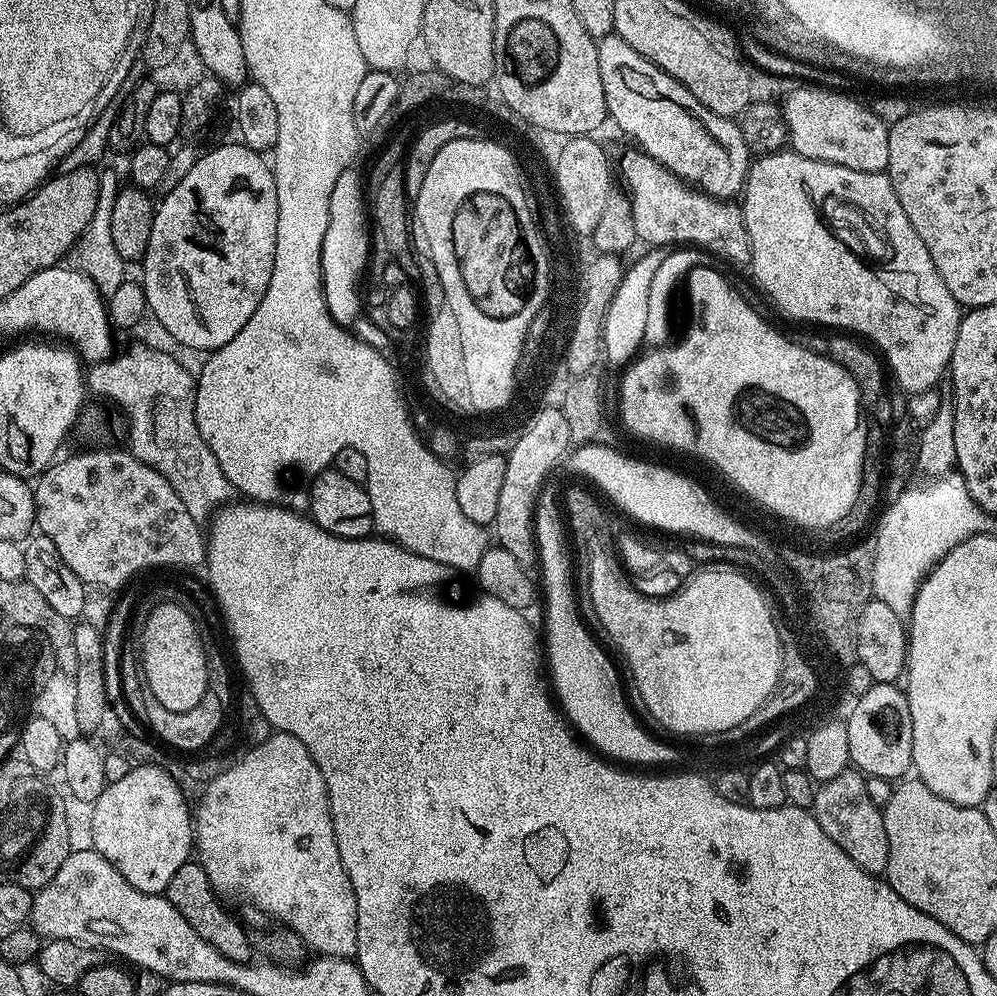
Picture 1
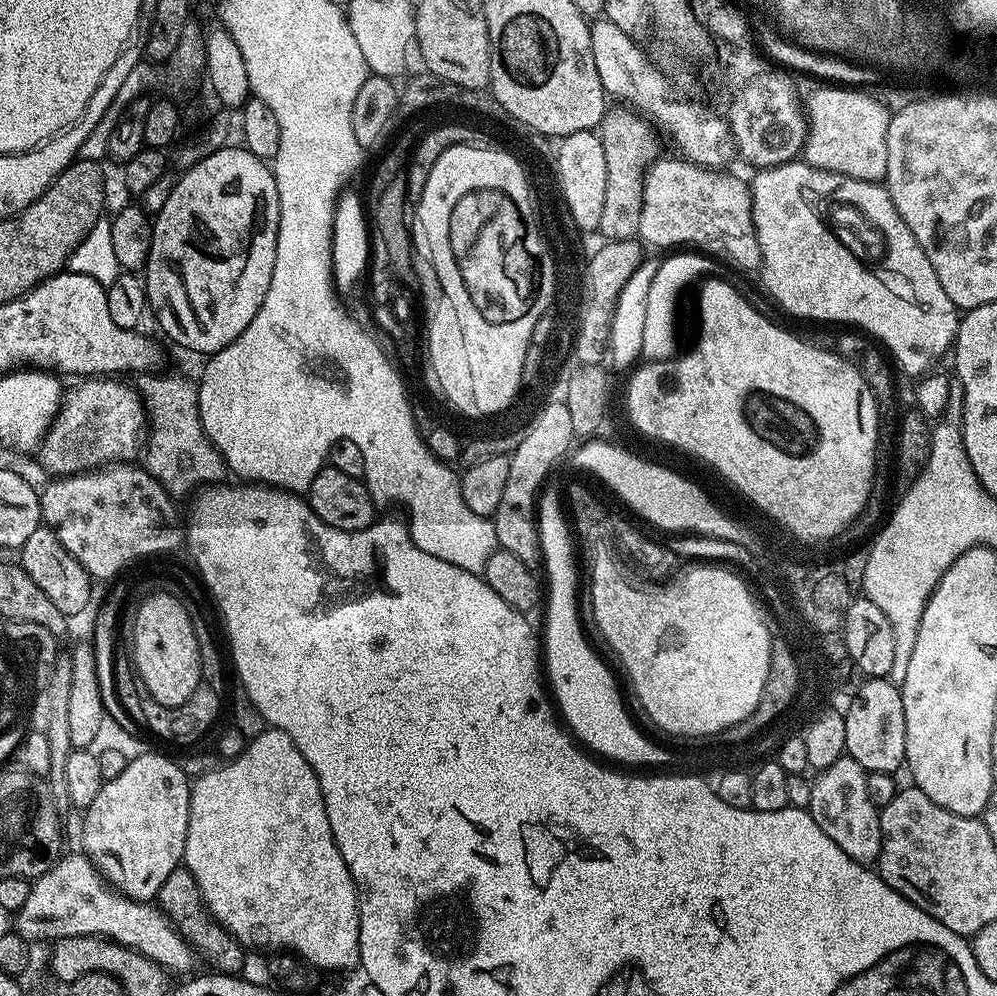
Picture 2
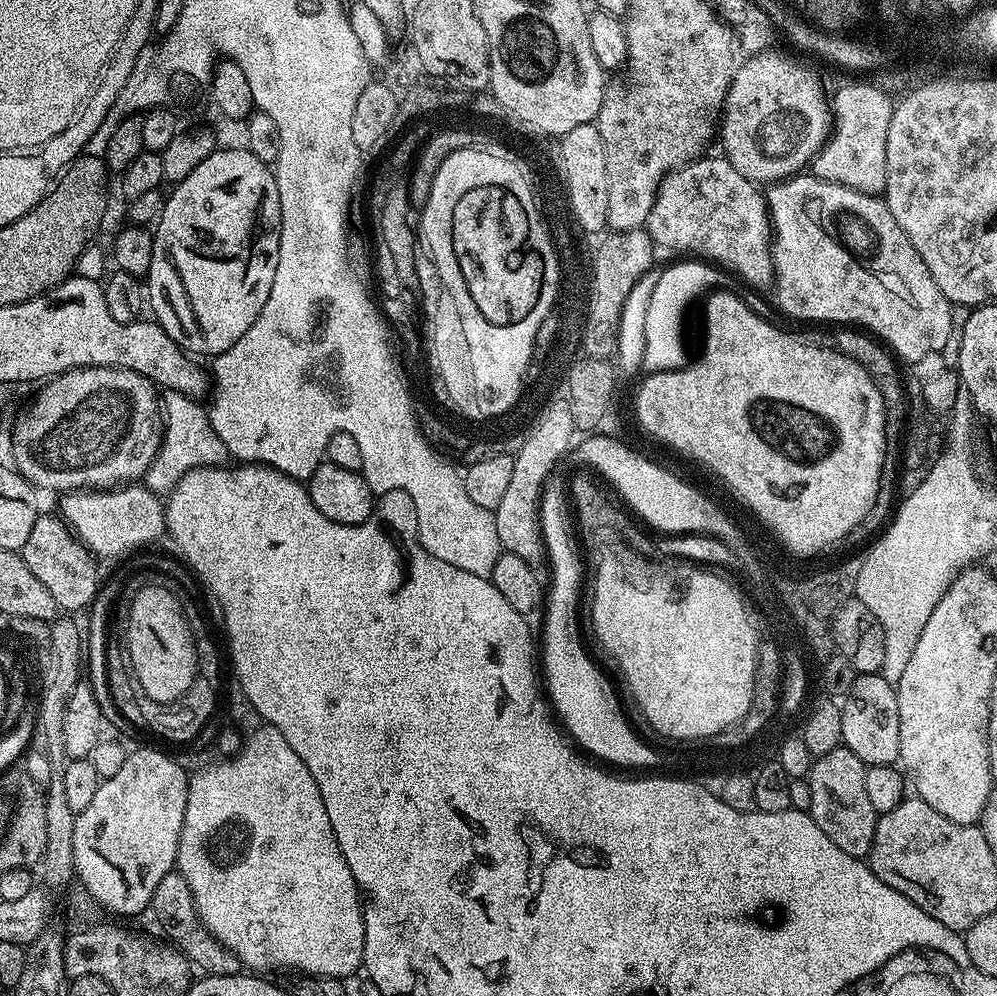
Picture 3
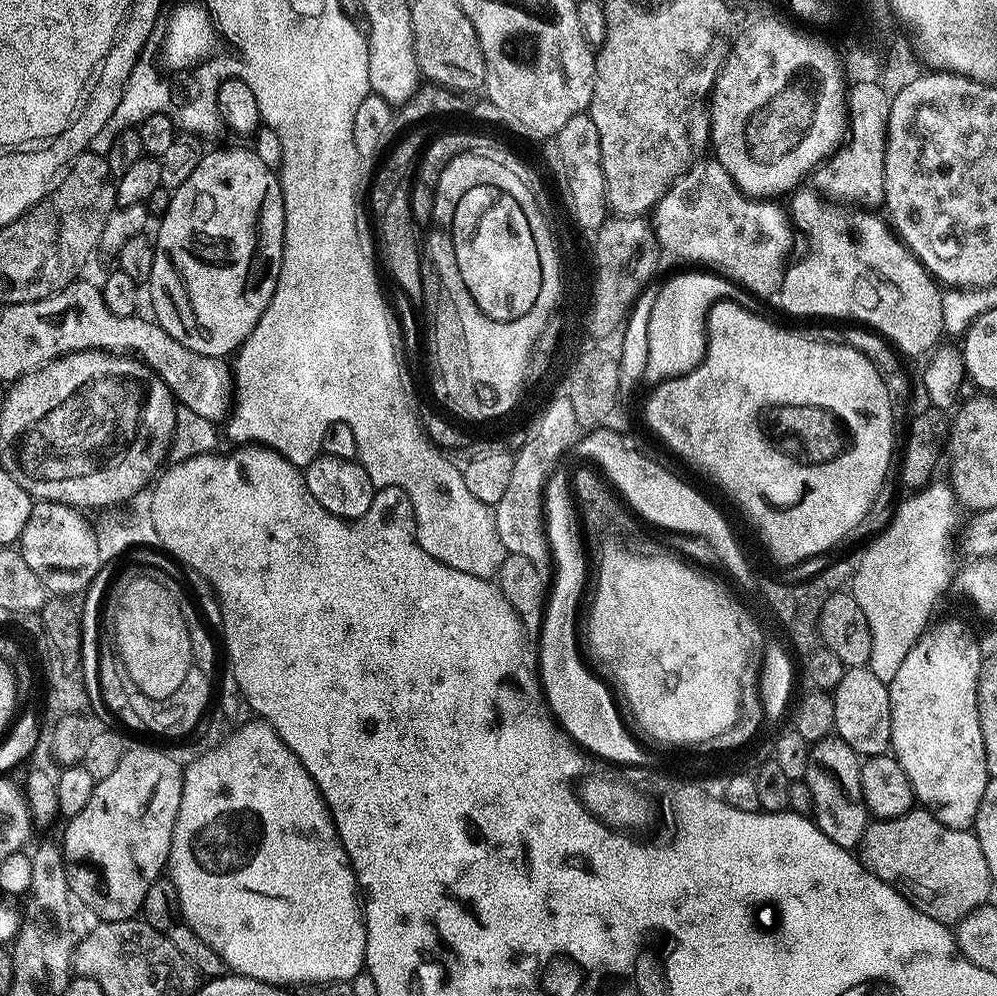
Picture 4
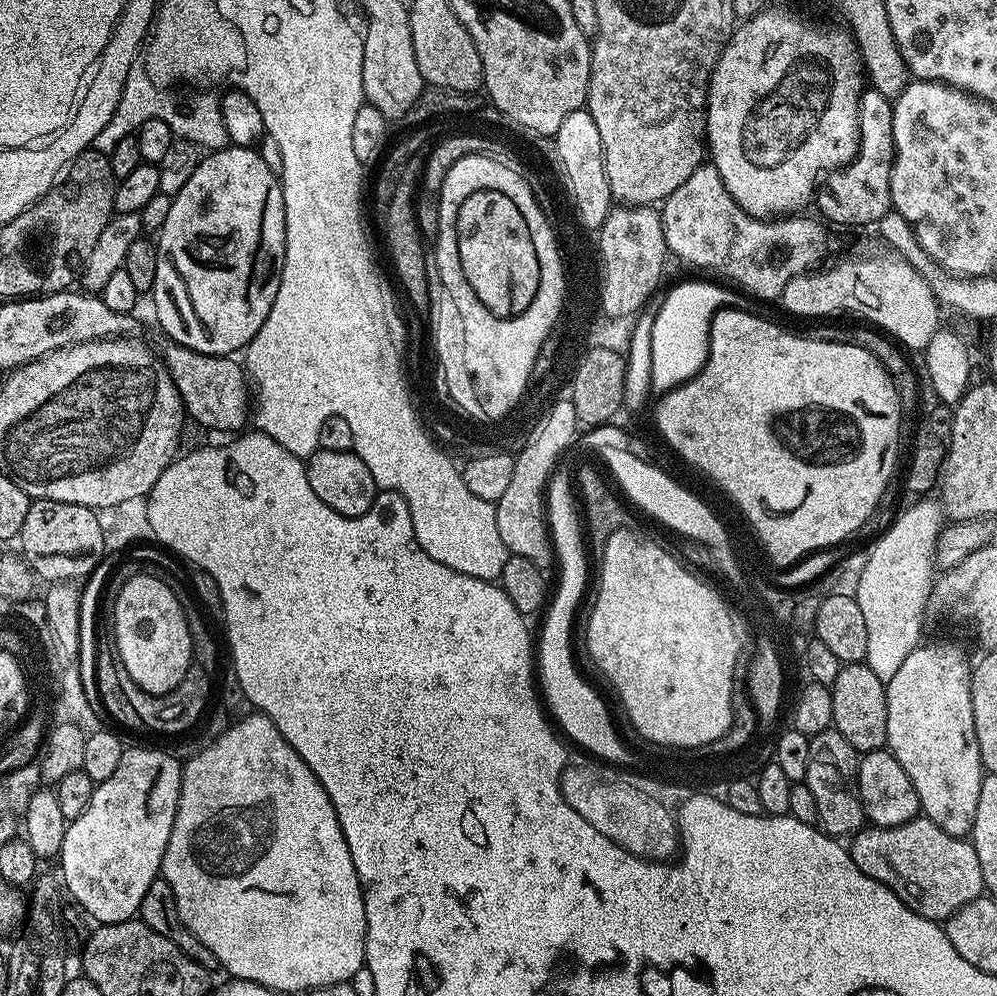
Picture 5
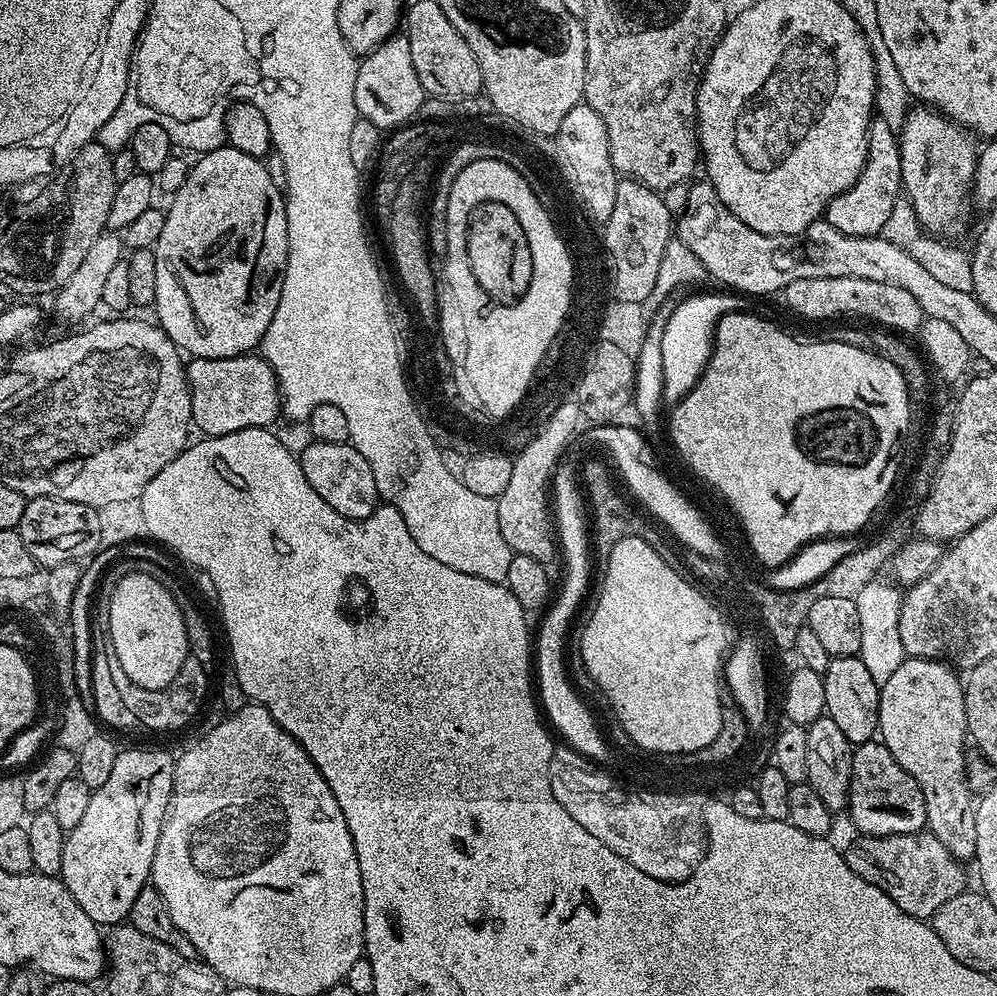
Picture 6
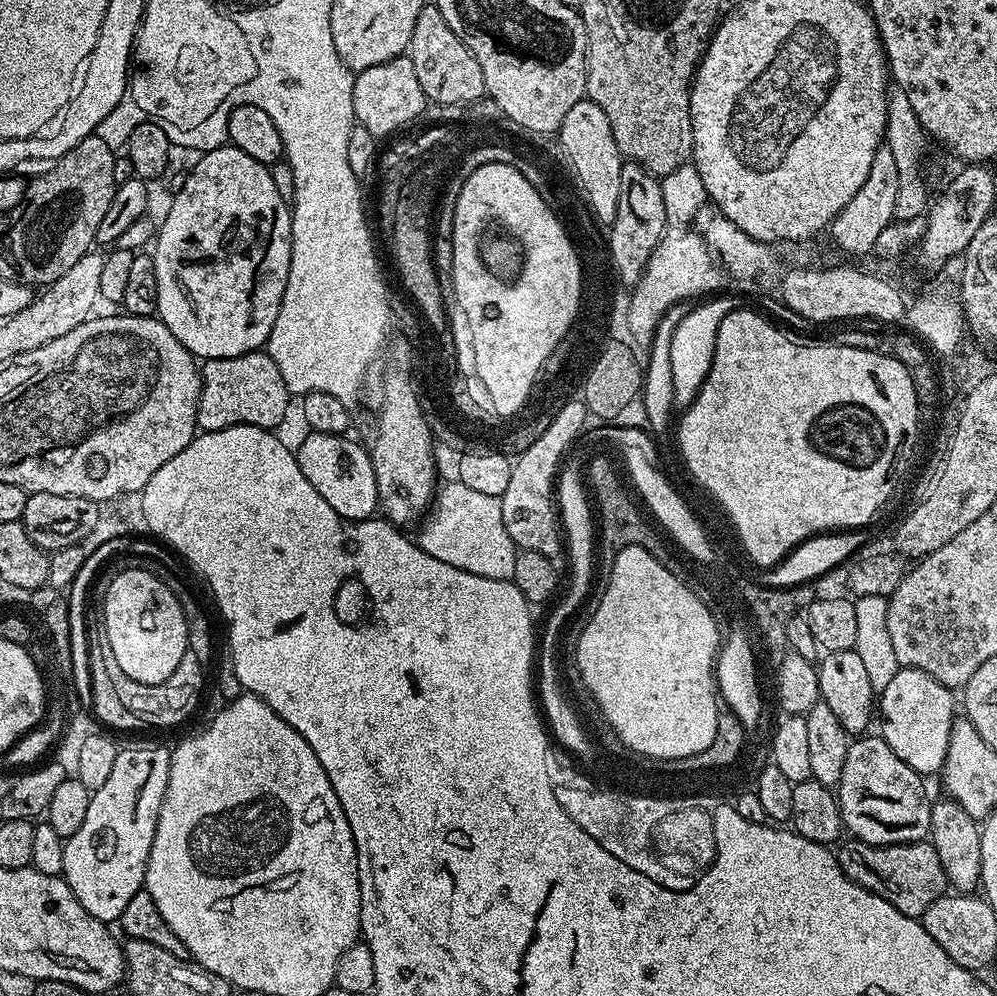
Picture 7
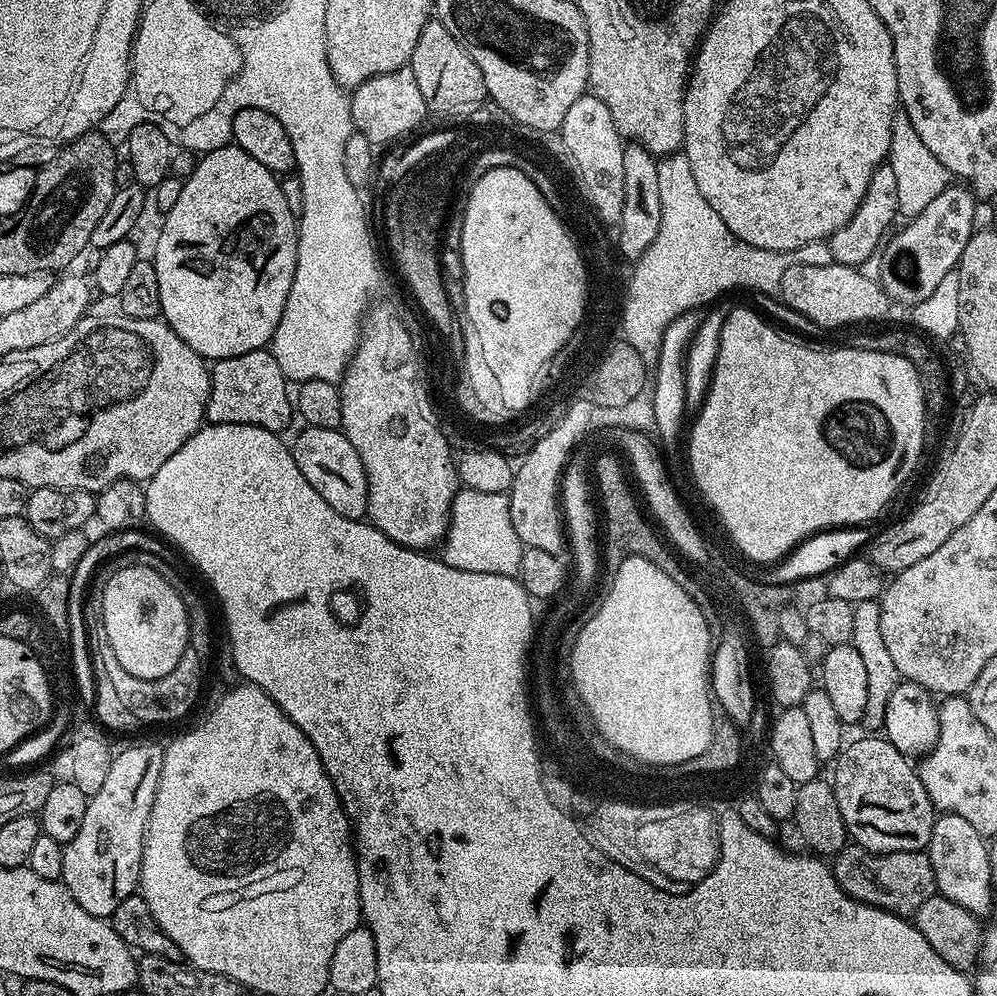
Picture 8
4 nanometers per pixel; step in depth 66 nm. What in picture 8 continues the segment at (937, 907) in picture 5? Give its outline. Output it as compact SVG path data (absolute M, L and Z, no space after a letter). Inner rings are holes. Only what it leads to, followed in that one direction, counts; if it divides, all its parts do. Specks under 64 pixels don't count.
M848 842L835 855L830 867L838 886L842 886L850 898L892 912L895 916L915 917L918 906L922 906L926 898L937 895L934 870L927 851L871 852L861 844Z

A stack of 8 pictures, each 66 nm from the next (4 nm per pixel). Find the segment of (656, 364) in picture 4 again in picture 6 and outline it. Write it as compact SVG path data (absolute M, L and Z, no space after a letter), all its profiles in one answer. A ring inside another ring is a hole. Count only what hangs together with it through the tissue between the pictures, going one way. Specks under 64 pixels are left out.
M700 294L685 297L662 336L663 403L675 406L695 386L712 356L716 324L726 313L747 311L749 299L740 294Z

